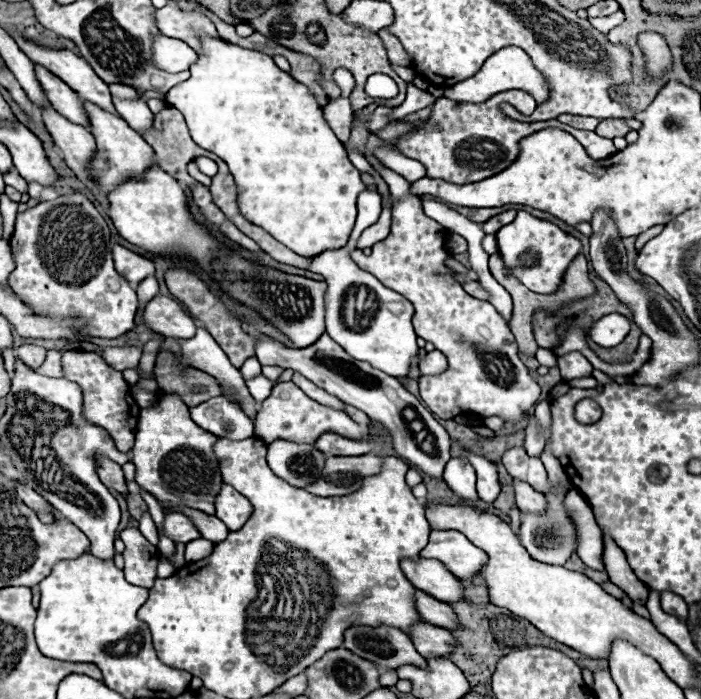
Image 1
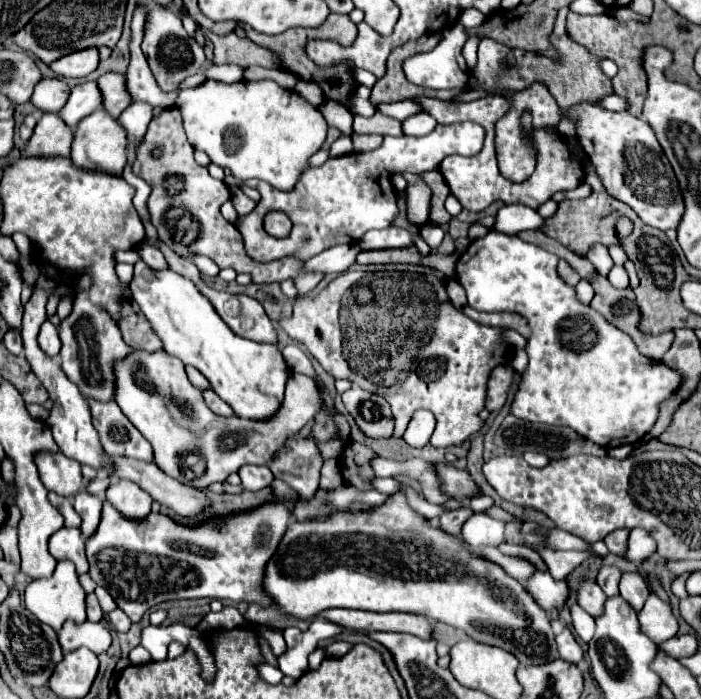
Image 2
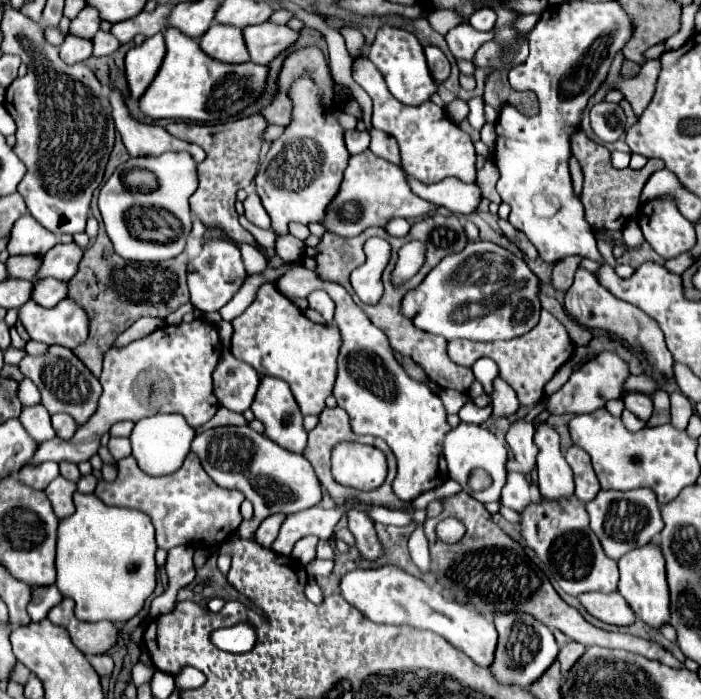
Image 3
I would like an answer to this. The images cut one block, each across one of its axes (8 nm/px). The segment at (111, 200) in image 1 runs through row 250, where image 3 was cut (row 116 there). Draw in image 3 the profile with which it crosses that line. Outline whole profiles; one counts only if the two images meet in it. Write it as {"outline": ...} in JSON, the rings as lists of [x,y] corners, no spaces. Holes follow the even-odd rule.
{"outline":[[[168,28],[166,30],[166,58],[152,86],[140,98],[140,110],[154,120],[170,118],[170,120],[192,120],[192,122],[226,122],[228,118],[240,114],[244,108],[248,108],[250,104],[262,98],[266,90],[268,70],[270,70],[268,66],[260,66],[254,62],[242,62],[242,64],[214,62],[214,58],[210,58],[208,54],[204,54],[204,50],[200,50],[200,44],[196,38],[180,30]]]}

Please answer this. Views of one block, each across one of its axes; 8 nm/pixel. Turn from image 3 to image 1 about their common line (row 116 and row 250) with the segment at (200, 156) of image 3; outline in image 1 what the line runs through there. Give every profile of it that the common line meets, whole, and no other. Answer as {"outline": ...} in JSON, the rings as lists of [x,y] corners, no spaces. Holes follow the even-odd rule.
{"outline":[[[120,244],[114,246],[114,266],[130,284],[140,284],[144,278],[154,274],[154,262],[150,258],[140,256]]]}

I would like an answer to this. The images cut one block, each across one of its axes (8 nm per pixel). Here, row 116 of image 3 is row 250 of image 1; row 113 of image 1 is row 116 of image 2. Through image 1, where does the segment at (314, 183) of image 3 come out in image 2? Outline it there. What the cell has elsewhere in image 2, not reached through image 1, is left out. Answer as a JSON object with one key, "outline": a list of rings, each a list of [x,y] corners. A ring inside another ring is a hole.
{"outline":[[[272,80],[234,82],[234,84],[204,82],[196,88],[180,90],[174,106],[180,110],[188,142],[196,150],[204,150],[214,164],[222,168],[230,168],[230,172],[236,178],[242,178],[242,180],[258,178],[272,184],[278,190],[294,188],[298,176],[308,166],[308,158],[320,150],[328,132],[328,124],[318,108],[310,106],[296,92],[280,88]]]}

